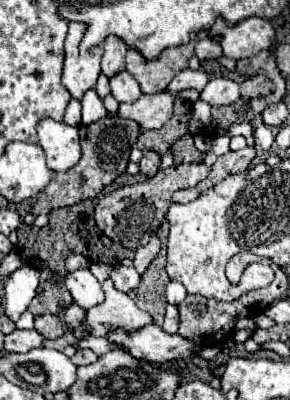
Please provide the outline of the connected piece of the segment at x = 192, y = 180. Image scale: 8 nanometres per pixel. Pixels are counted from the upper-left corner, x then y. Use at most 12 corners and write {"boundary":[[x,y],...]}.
{"boundary":[[180,163],[104,195],[96,225],[114,243],[144,247],[172,193],[206,179]]}

